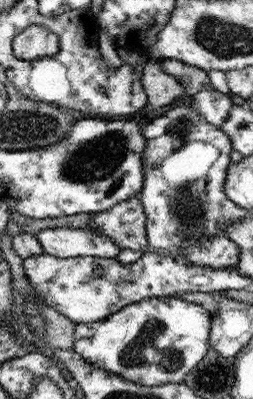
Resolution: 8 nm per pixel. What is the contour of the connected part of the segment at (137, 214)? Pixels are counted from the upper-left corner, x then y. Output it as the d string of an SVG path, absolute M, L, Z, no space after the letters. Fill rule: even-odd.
M138 196L97 213L89 224L95 233L111 236L118 248L143 253L149 247L148 215Z

